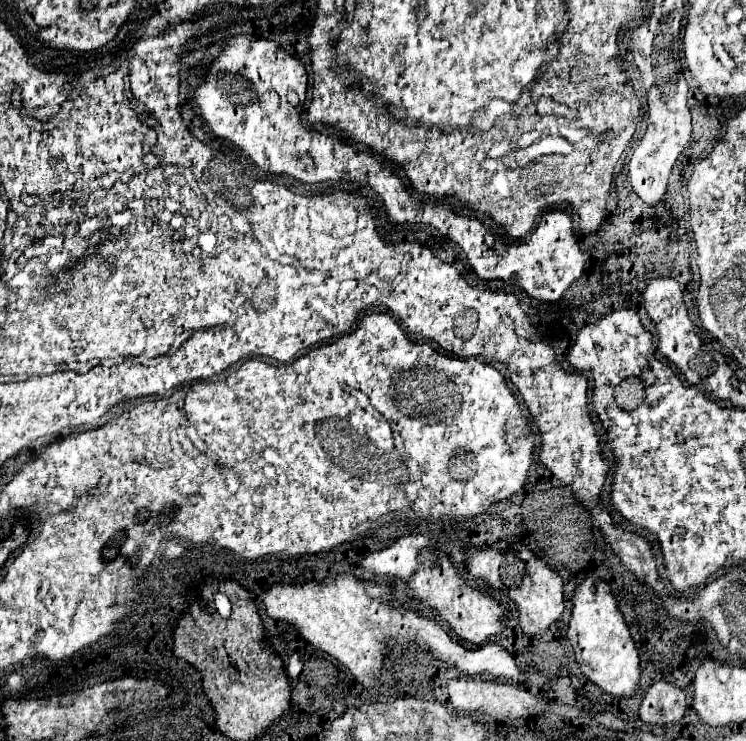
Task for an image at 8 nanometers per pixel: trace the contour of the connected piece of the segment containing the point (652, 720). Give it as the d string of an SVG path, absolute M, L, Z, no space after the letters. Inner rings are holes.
M656 680L644 690L638 714L646 724L676 724L682 720L686 708L686 694L680 686L668 680Z

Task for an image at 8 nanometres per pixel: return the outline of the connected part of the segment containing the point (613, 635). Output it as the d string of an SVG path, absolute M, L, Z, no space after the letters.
M582 578L572 598L572 618L568 624L568 640L574 646L582 674L598 688L614 696L634 696L640 680L640 660L630 630L624 622L618 602L608 582L598 578Z

